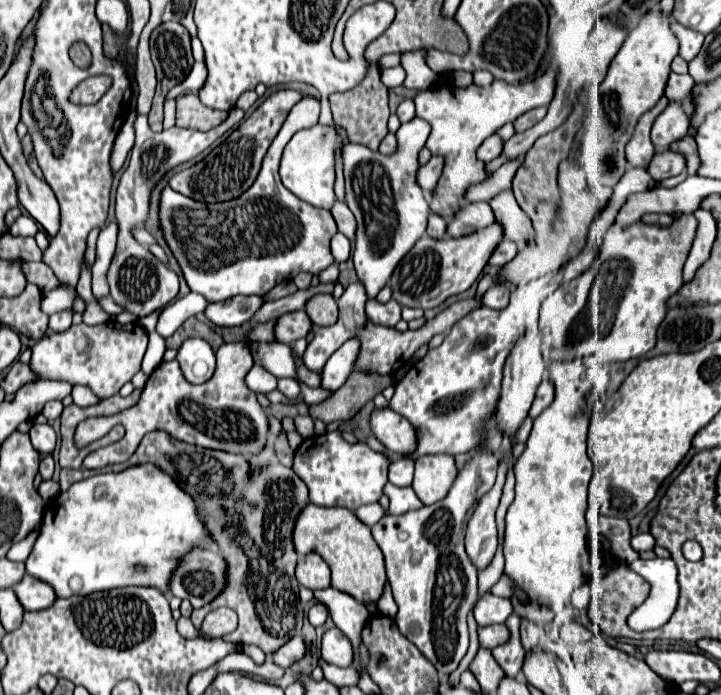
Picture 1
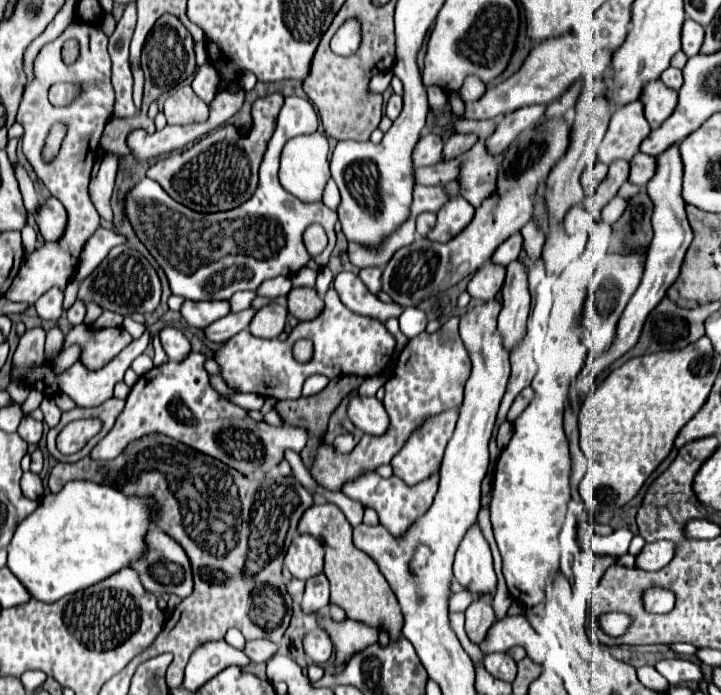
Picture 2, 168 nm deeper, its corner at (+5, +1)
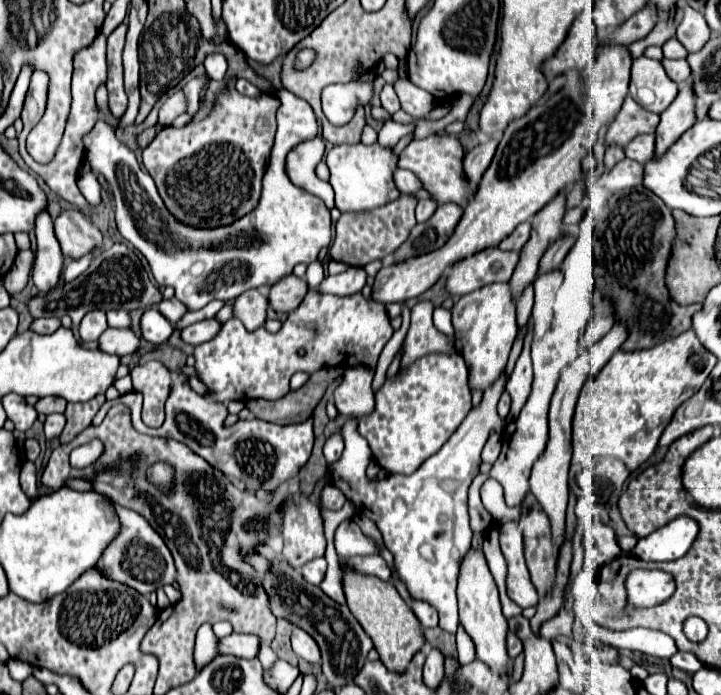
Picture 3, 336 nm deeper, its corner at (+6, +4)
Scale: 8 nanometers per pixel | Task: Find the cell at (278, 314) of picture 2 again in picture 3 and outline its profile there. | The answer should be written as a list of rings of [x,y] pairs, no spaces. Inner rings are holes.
[[[242,292],[234,304],[232,304],[232,314],[248,328],[248,330],[256,330],[260,326],[264,326],[266,322],[266,310],[268,310],[268,298],[258,292]]]

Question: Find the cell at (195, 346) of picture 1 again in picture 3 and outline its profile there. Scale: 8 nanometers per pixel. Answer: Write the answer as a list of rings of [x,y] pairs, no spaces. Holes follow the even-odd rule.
[[[148,308],[140,318],[140,334],[150,344],[162,344],[172,336],[172,324],[156,308]]]

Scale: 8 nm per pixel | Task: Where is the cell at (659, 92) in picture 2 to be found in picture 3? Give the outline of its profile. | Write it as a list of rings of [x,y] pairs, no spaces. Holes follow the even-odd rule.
[[[640,56],[632,62],[630,96],[648,108],[650,112],[662,114],[676,98],[678,84],[668,78],[660,60]]]

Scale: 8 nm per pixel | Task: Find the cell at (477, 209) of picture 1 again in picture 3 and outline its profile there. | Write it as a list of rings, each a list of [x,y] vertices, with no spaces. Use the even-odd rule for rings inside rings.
[[[440,204],[434,216],[410,230],[408,240],[392,252],[392,264],[400,264],[406,258],[422,256],[438,250],[452,236],[458,220],[462,218],[462,208],[458,204]]]

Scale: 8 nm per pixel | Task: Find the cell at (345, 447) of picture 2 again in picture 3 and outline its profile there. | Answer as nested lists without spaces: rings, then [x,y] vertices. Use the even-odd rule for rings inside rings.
[[[332,434],[328,440],[326,440],[326,446],[324,446],[324,456],[326,456],[326,462],[338,462],[340,456],[342,456],[342,450],[344,450],[344,444],[342,444],[342,436],[340,434]]]

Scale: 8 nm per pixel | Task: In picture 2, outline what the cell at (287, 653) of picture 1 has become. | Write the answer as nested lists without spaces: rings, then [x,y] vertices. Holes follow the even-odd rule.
[[[257,639],[253,643],[247,643],[245,653],[249,655],[249,659],[253,659],[253,663],[267,663],[275,653],[277,653],[277,645],[265,639]]]

